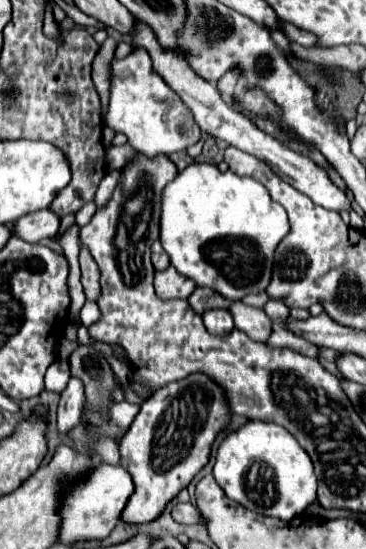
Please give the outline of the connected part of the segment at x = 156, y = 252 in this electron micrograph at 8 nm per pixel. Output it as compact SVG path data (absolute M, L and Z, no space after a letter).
M155 241L155 243L151 245L151 261L153 261L155 271L163 271L163 269L169 267L169 257L167 257L167 253L163 251L163 247L161 247L159 241Z

